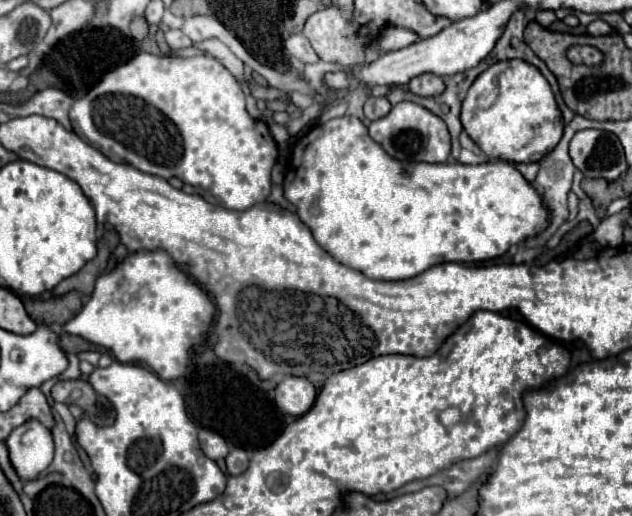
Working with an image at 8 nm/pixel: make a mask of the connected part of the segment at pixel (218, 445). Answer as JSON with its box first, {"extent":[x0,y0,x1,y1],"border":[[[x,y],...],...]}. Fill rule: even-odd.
{"extent":[199,429,229,459],"border":[[[207,429],[199,431],[199,445],[201,445],[201,451],[209,459],[221,459],[221,457],[225,457],[229,453],[225,439],[221,435],[213,433],[213,431],[207,431]]]}

